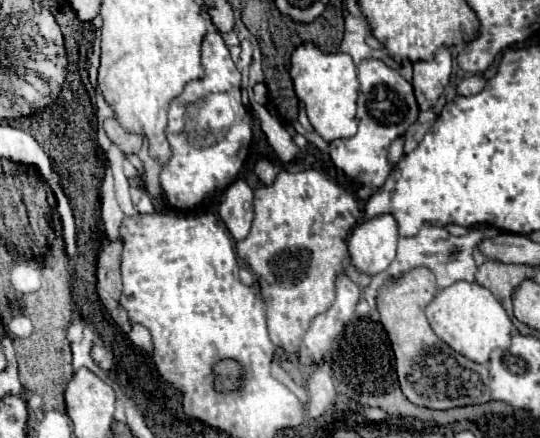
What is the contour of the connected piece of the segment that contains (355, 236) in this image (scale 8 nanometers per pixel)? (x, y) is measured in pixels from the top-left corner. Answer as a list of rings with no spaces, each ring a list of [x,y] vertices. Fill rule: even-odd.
[[[389,214],[361,222],[347,242],[351,264],[363,274],[387,270],[395,258],[397,238],[397,222]]]

